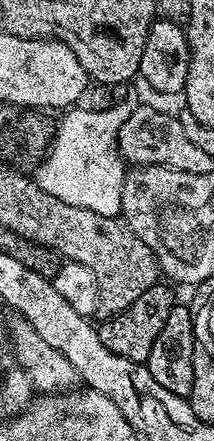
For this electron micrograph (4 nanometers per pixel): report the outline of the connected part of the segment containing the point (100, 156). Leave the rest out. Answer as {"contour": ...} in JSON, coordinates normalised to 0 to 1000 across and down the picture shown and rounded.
{"contour":[[[332,243],[262,274],[229,338],[173,367],[168,408],[182,424],[262,442],[336,469],[393,469],[449,478],[486,497],[533,497],[570,478],[575,358],[551,342],[551,299],[579,272],[575,259],[519,243],[486,252],[393,252]]]}

